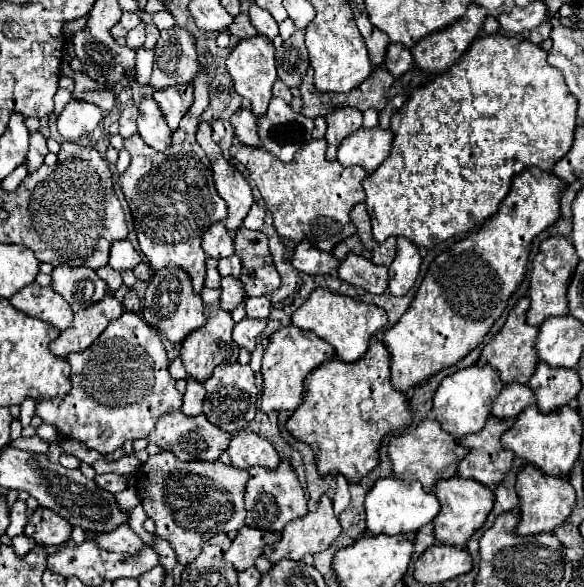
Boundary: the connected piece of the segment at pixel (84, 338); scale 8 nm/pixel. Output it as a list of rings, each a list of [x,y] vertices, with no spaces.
[[[108,292],[98,304],[74,314],[72,326],[60,332],[60,336],[50,344],[52,354],[66,358],[72,352],[86,350],[104,332],[108,322],[118,318],[122,312],[122,304]]]

